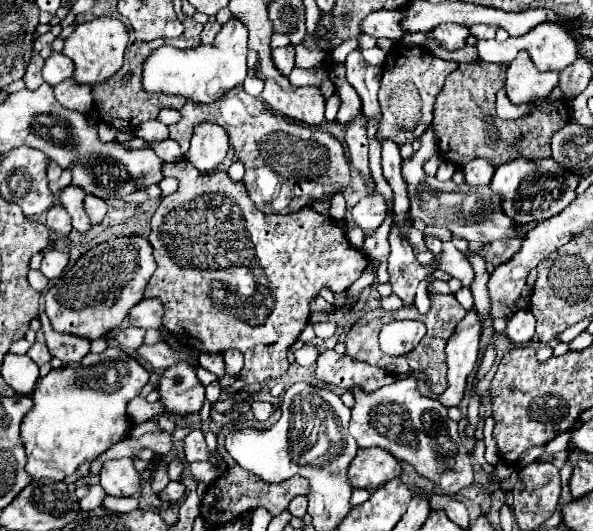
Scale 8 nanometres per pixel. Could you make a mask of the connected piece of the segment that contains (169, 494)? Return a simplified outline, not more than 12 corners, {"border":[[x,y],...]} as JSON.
{"border":[[170,482],[158,498],[180,502],[186,488],[182,482]]}

